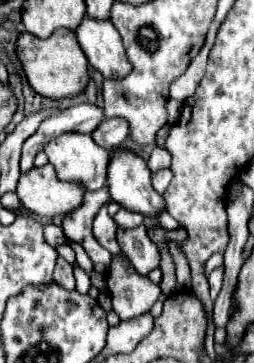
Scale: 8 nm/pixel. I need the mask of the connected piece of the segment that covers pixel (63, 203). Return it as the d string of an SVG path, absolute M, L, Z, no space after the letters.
M45 164L43 168L31 168L27 174L21 174L17 196L29 212L51 218L79 208L85 188L59 180L53 164Z

